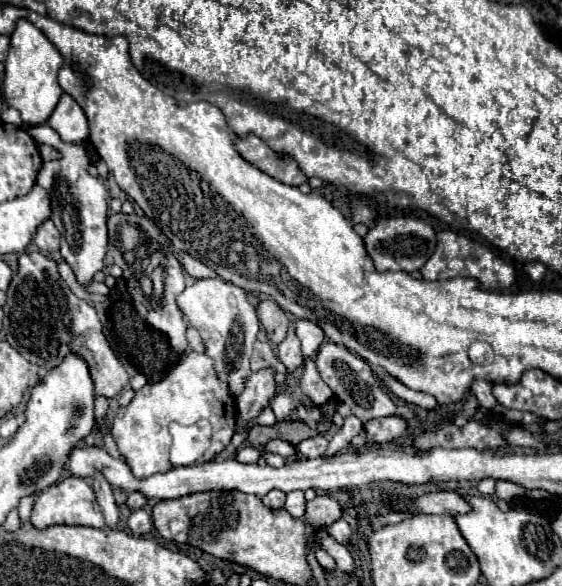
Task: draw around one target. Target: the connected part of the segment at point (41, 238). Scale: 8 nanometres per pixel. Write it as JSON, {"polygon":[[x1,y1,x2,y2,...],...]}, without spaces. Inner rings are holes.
{"polygon":[[50,219,44,221,44,225,40,225,40,229,36,231,34,243,44,253,54,253,54,251,60,249,60,233,58,233,58,229,54,227,54,223]]}

